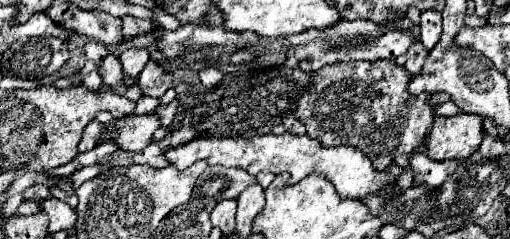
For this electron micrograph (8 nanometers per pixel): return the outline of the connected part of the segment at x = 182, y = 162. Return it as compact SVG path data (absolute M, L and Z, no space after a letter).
M289 132L283 136L275 136L275 134L255 136L249 140L247 138L195 138L195 140L183 144L179 148L165 152L165 156L179 170L185 170L187 166L197 162L199 158L205 158L209 164L219 164L225 168L237 166L237 168L247 170L253 176L257 176L263 170L269 170L273 174L287 172L289 179L286 185L296 184L301 178L305 178L309 174L321 174L323 178L327 178L335 186L335 190L341 198L357 198L357 200L363 200L371 194L377 194L383 188L387 188L389 184L395 184L397 178L405 172L397 164L391 164L385 172L379 172L373 168L369 158L353 146L323 148L321 142L315 138L293 136Z

